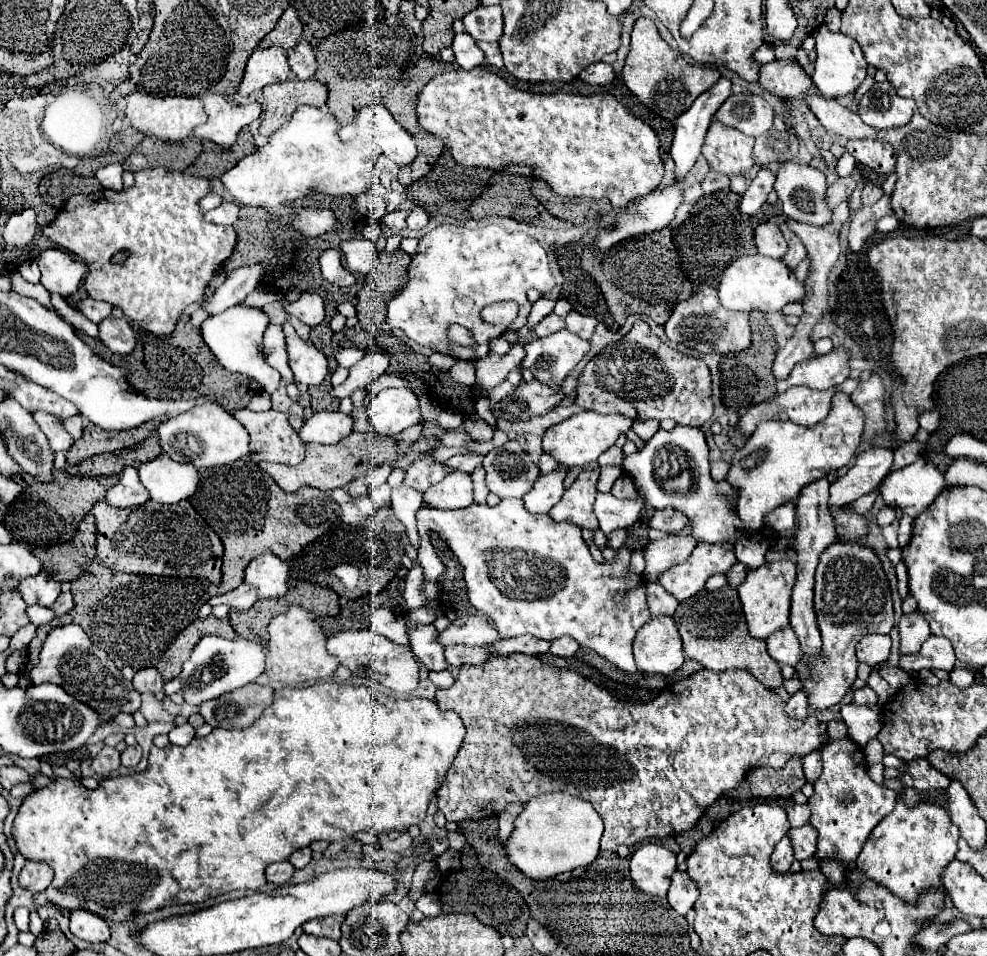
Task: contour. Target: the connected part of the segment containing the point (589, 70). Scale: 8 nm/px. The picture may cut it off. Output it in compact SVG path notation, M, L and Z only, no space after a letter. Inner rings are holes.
M592 63L590 67L586 67L580 75L584 75L584 81L590 81L590 85L604 85L608 87L614 79L614 69L612 65L606 63Z

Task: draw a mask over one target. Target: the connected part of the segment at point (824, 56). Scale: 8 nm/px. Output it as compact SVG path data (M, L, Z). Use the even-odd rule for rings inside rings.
M820 27L812 35L816 37L816 51L818 51L818 59L814 63L814 67L816 67L814 85L818 87L818 91L828 99L854 93L860 87L860 83L864 81L866 69L868 69L868 63L862 55L862 49L858 47L858 43L842 33L830 33L826 27Z

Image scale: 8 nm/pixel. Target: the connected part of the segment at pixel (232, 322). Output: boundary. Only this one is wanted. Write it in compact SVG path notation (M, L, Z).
M240 303L240 305L228 307L226 311L222 311L218 315L212 315L210 319L206 319L202 323L200 329L202 329L202 337L204 337L206 345L210 347L210 351L216 355L218 363L226 371L248 375L248 377L256 379L264 387L266 393L274 393L280 385L280 373L266 363L264 351L262 351L262 337L264 337L268 323L270 323L270 317L264 309Z

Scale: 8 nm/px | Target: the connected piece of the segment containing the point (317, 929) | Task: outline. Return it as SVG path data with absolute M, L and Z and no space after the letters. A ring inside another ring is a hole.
M332 915L326 919L312 919L310 923L304 923L302 929L308 935L316 935L316 937L328 937L328 939L340 939L340 925L342 925L344 917L342 915Z

